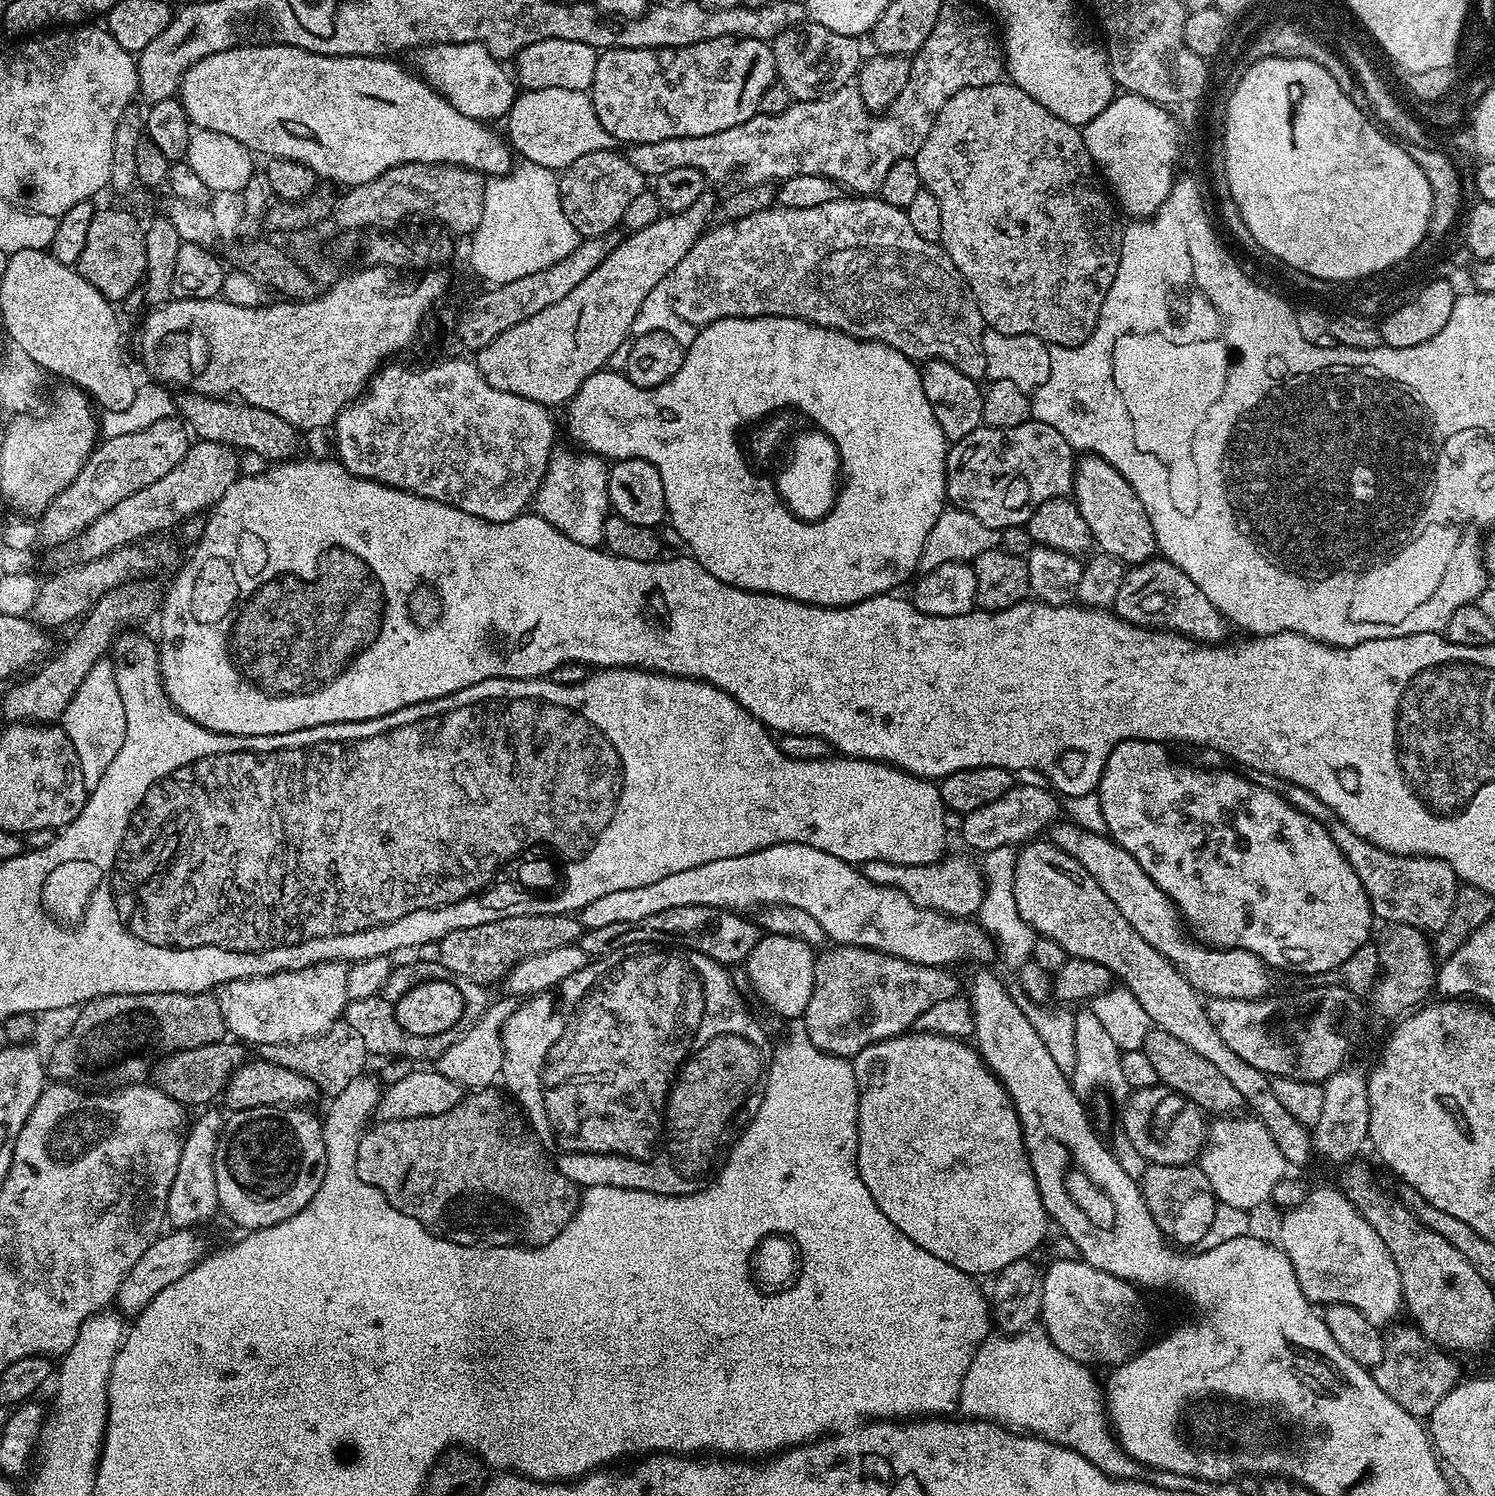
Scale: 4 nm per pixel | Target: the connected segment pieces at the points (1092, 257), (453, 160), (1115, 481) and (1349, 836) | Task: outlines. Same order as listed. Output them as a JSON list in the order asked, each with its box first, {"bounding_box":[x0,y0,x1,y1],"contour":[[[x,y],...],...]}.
[{"bounding_box":[914,82,1124,348],"contour":[[[1001,82],[990,86],[974,86],[958,90],[958,94],[954,94],[954,98],[950,98],[946,106],[938,110],[934,126],[930,126],[930,134],[926,134],[926,142],[922,142],[914,159],[921,185],[934,194],[934,198],[938,198],[938,210],[942,210],[940,244],[972,291],[985,325],[991,331],[1002,334],[1030,334],[1058,348],[1076,348],[1087,342],[1096,328],[1102,302],[1106,302],[1106,294],[1110,286],[1114,286],[1114,274],[1118,274],[1124,228],[1116,217],[1117,205],[1106,191],[1098,169],[1086,150],[1083,131],[1077,125],[1058,118],[1058,114],[1050,114],[1042,102],[1034,102],[1034,98],[1030,98],[1030,94],[1016,84]]]},{"bounding_box":[178,43,514,189],"contour":[[[241,43],[235,48],[227,48],[218,54],[210,54],[206,58],[194,62],[184,71],[184,77],[178,81],[178,99],[186,110],[188,123],[192,125],[193,129],[213,131],[236,138],[253,154],[261,152],[264,158],[297,160],[298,163],[307,166],[321,181],[333,180],[336,184],[344,184],[340,186],[345,189],[370,182],[399,164],[458,164],[462,168],[473,168],[474,171],[488,178],[501,176],[513,167],[514,152],[506,143],[503,135],[500,137],[498,133],[491,132],[488,129],[491,127],[485,121],[466,118],[462,114],[458,114],[458,110],[454,110],[454,106],[450,106],[446,97],[438,95],[425,80],[420,79],[415,71],[395,64],[395,59],[375,56],[323,56],[317,52],[307,52],[304,48],[295,48],[293,44],[271,43]]]},{"bounding_box":[1072,454,1157,566],"contour":[[[1084,454],[1076,460],[1076,481],[1072,483],[1072,492],[1082,518],[1086,518],[1086,526],[1090,526],[1090,534],[1095,547],[1101,553],[1112,555],[1125,566],[1141,564],[1157,555],[1154,526],[1150,526],[1150,518],[1130,482],[1110,466],[1100,456]]]},{"bounding_box":[1330,822,1458,934],"contour":[[[1336,822],[1333,825],[1330,831],[1334,842],[1350,862],[1354,874],[1358,874],[1377,921],[1388,920],[1389,925],[1409,924],[1423,928],[1428,934],[1444,929],[1456,905],[1458,887],[1458,877],[1447,862],[1436,856],[1399,856],[1366,842],[1345,824]]]}]

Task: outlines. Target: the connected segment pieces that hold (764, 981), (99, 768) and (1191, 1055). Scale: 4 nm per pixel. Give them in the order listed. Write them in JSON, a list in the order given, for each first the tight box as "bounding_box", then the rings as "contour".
[{"bounding_box":[746,935,817,1017],"contour":[[[761,935],[746,961],[752,988],[780,1016],[803,1017],[814,986],[817,953],[797,936]]]},{"bounding_box":[62,658,126,786],"contour":[[[105,658],[90,666],[74,698],[70,698],[70,706],[66,706],[62,727],[74,746],[74,754],[78,754],[84,783],[95,786],[102,774],[106,774],[106,766],[114,762],[114,754],[122,750],[122,742],[126,738],[126,710],[122,710],[122,694],[118,694],[111,659]]]},{"bounding_box":[1142,1030,1245,1114],"contour":[[[1151,1030],[1146,1034],[1142,1049],[1156,1069],[1159,1083],[1163,1087],[1172,1089],[1177,1097],[1185,1096],[1189,1100],[1187,1103],[1199,1108],[1201,1112],[1211,1114],[1211,1112],[1240,1110],[1245,1107],[1242,1094],[1234,1090],[1230,1078],[1226,1078],[1226,1074],[1222,1074],[1218,1066],[1213,1066],[1209,1060],[1202,1058],[1202,1054],[1190,1050],[1186,1042],[1178,1042],[1178,1038],[1165,1032]]]}]

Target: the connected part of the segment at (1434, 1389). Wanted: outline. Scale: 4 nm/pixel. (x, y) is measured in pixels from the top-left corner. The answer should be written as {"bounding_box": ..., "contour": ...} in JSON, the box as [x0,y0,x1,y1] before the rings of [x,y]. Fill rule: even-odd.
{"bounding_box":[1374,1322,1462,1418],"contour":[[[1405,1322],[1401,1328],[1395,1328],[1391,1329],[1392,1333],[1387,1333],[1382,1362],[1374,1370],[1376,1381],[1394,1402],[1398,1402],[1398,1406],[1402,1406],[1402,1410],[1417,1418],[1428,1418],[1442,1398],[1462,1380],[1456,1365],[1457,1357],[1437,1348],[1411,1323]]]}

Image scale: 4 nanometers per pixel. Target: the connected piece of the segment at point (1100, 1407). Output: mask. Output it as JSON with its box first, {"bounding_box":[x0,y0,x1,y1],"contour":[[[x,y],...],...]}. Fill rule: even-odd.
{"bounding_box":[958,1326,1136,1480],"contour":[[[1033,1326],[1011,1334],[992,1334],[982,1342],[974,1354],[974,1362],[970,1362],[970,1370],[966,1370],[966,1378],[962,1378],[958,1408],[968,1415],[965,1417],[969,1421],[991,1422],[1009,1430],[1040,1436],[1052,1444],[1059,1444],[1061,1448],[1082,1454],[1082,1458],[1094,1462],[1098,1470],[1115,1480],[1128,1480],[1133,1477],[1132,1472],[1136,1472],[1136,1468],[1132,1468],[1132,1464],[1124,1464],[1124,1460],[1116,1456],[1116,1448],[1112,1448],[1116,1437],[1110,1431],[1101,1381],[1100,1384],[1096,1381],[1092,1371],[1089,1365],[1079,1364],[1074,1358],[1062,1354],[1062,1350],[1050,1342],[1043,1327]]]}

